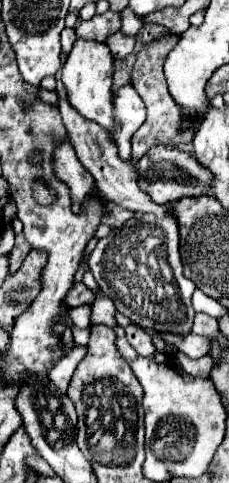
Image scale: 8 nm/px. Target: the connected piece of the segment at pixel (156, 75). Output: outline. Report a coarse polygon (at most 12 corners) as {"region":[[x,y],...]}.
{"region":[[178,35],[138,53],[132,87],[148,109],[132,159],[156,145],[192,151],[192,127],[168,93],[164,61]]}

